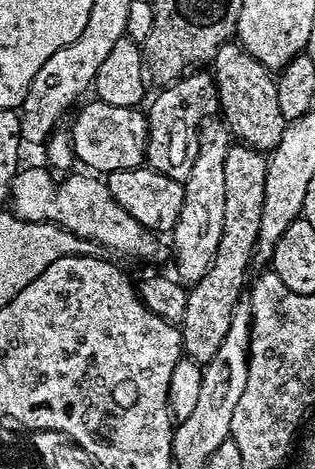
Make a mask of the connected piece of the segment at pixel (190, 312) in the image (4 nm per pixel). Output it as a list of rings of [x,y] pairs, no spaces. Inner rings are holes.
[[[243,143],[232,144],[229,155],[225,157],[225,227],[221,243],[209,271],[188,292],[188,307],[182,320],[184,350],[200,363],[211,361],[225,341],[242,293],[244,296],[247,271],[253,263],[255,244],[261,231],[267,165],[268,158],[260,150]]]

